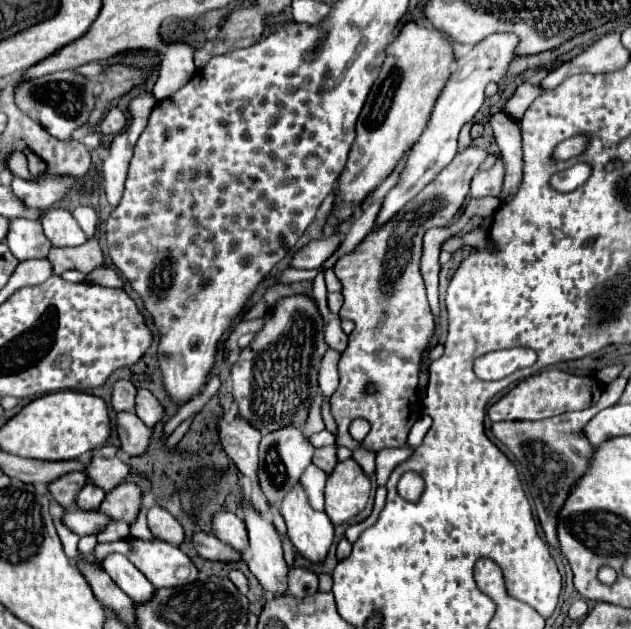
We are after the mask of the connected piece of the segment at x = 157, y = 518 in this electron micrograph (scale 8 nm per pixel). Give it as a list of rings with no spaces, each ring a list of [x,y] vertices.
[[[152,506],[148,510],[148,528],[152,530],[152,534],[156,538],[160,538],[164,542],[178,546],[184,540],[184,532],[182,532],[182,526],[178,524],[178,520],[160,506]]]

